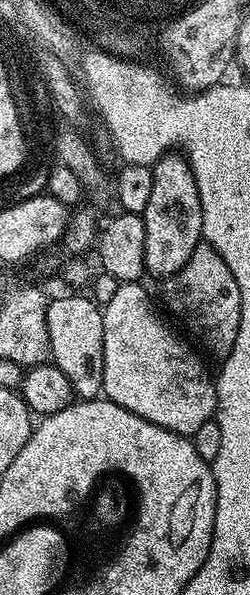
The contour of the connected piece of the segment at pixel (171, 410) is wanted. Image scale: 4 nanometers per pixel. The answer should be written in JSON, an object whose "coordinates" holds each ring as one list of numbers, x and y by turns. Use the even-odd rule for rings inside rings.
{"coordinates":[[121,282,114,298,102,306,102,334,104,335,103,395,128,412,154,422,180,436,193,437,203,424,216,415,216,385,213,377,204,373,200,360,160,321,152,309,152,300,140,282]]}

